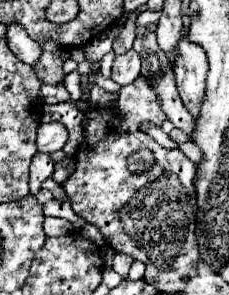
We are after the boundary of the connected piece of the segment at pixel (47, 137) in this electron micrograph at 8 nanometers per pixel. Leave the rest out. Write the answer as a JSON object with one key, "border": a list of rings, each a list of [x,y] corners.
{"border":[[[41,122],[37,128],[37,152],[51,154],[67,142],[67,130],[61,122]]]}

